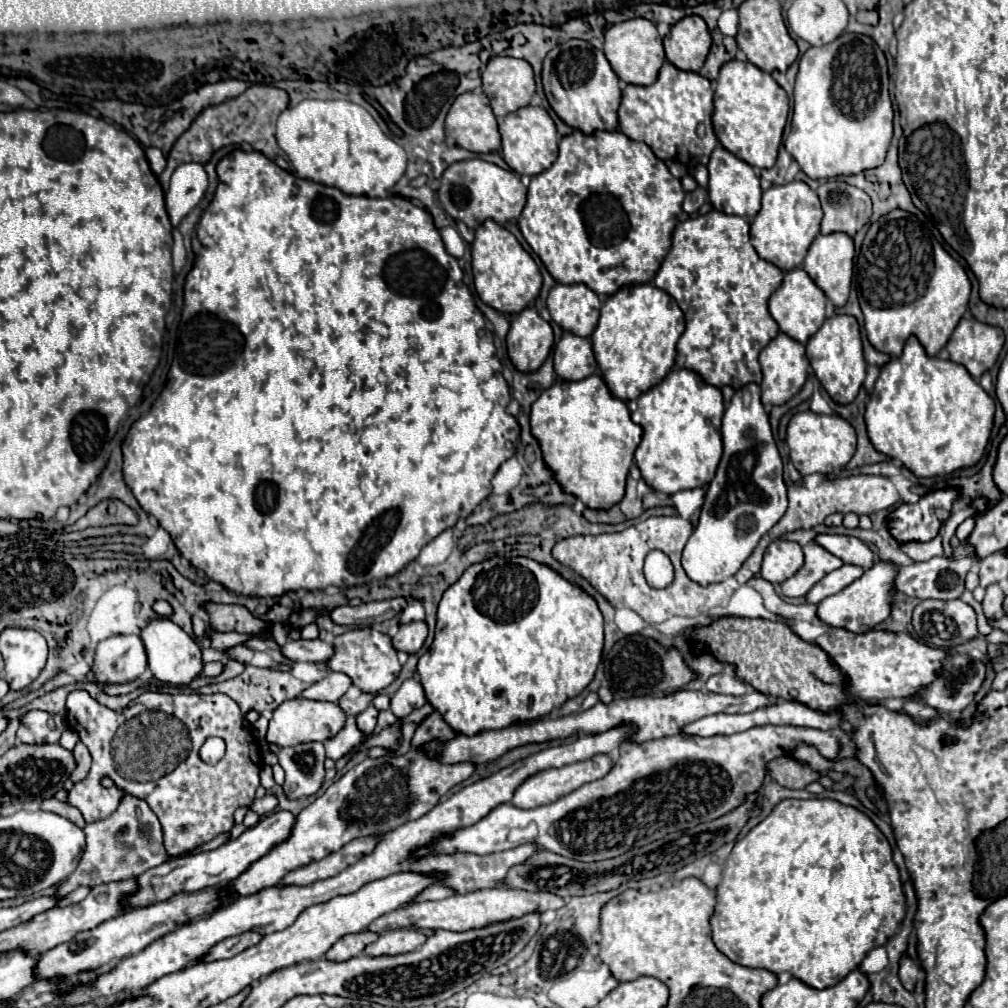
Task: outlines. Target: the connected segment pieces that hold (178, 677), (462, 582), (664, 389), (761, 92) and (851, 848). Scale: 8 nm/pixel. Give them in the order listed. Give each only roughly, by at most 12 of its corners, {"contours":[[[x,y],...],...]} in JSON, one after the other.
{"contours":[[[168,617],[140,639],[148,669],[164,683],[188,685],[202,673],[200,645]],[[528,557],[470,565],[418,659],[462,735],[594,679],[598,603]],[[672,369],[638,397],[634,453],[666,495],[708,485],[722,391]],[[750,61],[720,67],[714,131],[752,167],[776,163],[788,95]],[[784,799],[736,841],[712,937],[816,989],[906,913],[856,807]]]}

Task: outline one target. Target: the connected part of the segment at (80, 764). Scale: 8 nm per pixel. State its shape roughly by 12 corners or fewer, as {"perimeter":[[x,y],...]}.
{"perimeter":[[82,741],[76,743],[72,753],[76,767],[70,781],[78,783],[88,775],[92,759]]}

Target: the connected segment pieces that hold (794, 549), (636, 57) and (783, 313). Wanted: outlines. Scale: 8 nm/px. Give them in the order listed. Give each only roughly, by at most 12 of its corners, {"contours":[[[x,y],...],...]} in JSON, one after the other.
{"contours":[[[776,539],[764,551],[760,575],[782,583],[804,563],[802,547]],[[644,17],[610,25],[604,55],[624,83],[652,85],[666,59]],[[800,267],[768,301],[780,331],[806,343],[826,293]]]}

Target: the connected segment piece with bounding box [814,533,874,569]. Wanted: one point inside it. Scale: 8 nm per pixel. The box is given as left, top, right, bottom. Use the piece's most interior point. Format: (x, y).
(851, 550)

